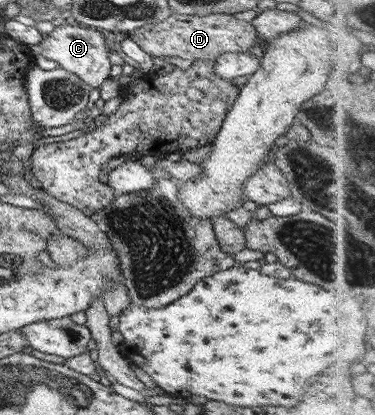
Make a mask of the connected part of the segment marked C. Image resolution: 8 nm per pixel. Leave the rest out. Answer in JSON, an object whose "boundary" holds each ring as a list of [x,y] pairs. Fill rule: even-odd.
{"boundary":[[[66,18],[54,23],[53,30],[31,49],[33,54],[38,52],[44,58],[54,60],[62,70],[71,72],[91,89],[99,87],[107,79],[111,67],[110,61],[108,61],[109,50],[100,31],[79,26]]]}

